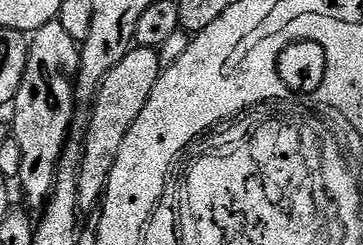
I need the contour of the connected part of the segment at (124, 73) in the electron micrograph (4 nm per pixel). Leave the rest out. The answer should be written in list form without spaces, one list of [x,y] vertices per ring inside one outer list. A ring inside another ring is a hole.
[[[136,46],[133,47],[130,54],[126,54],[126,58],[122,58],[122,62],[118,62],[118,66],[114,66],[114,70],[110,72],[98,91],[96,91],[96,98],[90,105],[92,117],[88,120],[88,137],[82,140],[84,157],[80,163],[80,177],[78,178],[78,206],[81,213],[91,213],[95,209],[92,207],[95,204],[97,207],[103,201],[104,192],[108,189],[110,170],[114,170],[114,162],[118,158],[118,150],[122,150],[122,142],[126,138],[130,126],[134,126],[134,122],[138,122],[138,114],[142,114],[146,102],[150,102],[150,94],[158,82],[161,71],[162,65],[159,51],[155,48]]]

